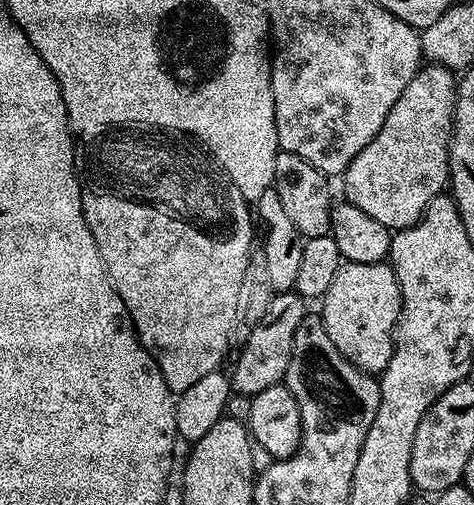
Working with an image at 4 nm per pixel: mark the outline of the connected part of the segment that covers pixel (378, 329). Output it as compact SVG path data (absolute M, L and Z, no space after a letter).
M384 261L341 264L338 275L334 275L334 283L324 292L322 304L322 320L330 343L363 373L383 373L386 363L390 363L401 306L395 268Z

